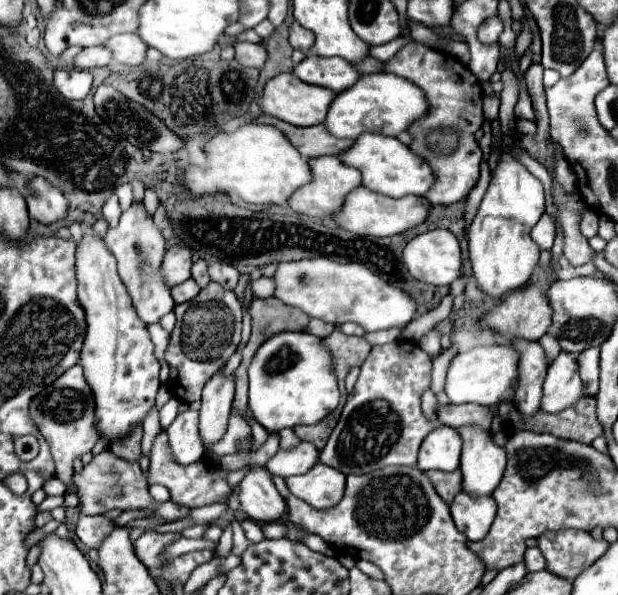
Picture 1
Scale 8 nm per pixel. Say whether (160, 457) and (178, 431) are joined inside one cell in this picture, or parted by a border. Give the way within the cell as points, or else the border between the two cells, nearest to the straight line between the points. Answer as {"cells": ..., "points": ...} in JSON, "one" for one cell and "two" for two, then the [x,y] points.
{"cells":"two","points":[[166,430],[167,438],[169,438],[169,450],[171,451],[173,462],[179,463],[181,466],[188,466],[197,463],[200,459],[204,458]]}

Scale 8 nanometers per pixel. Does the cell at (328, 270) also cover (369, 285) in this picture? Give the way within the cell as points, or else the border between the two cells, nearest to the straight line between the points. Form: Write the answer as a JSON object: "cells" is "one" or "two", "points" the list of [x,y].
{"cells":"one","points":[[349,273]]}

